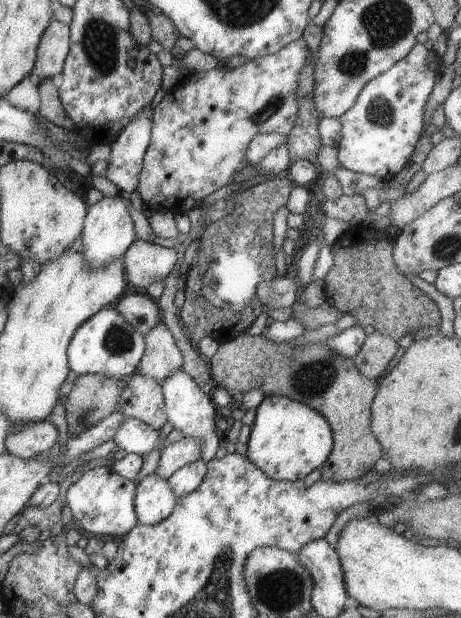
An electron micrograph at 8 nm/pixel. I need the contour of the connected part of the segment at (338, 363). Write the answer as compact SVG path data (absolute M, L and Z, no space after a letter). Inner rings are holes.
M265 330L257 336L246 333L237 335L218 345L215 353L207 359L211 379L215 385L224 388L229 394L243 395L251 389L259 389L265 396L285 396L313 408L327 420L332 431L332 448L319 468L320 479L329 483L341 483L362 476L371 478L371 466L382 457L381 446L371 433L370 405L376 393L375 380L363 377L355 369L351 357L341 357L337 353L331 353L322 342L301 343L295 346L292 344L295 339L272 342L265 337L264 332Z

